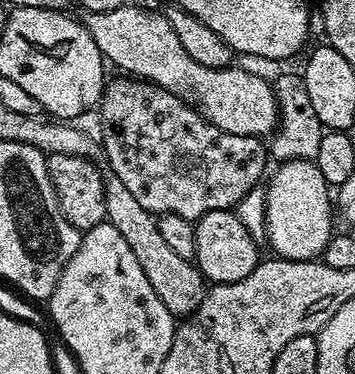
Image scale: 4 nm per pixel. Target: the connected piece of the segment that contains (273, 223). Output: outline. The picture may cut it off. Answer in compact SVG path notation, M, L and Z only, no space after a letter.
M315 160L281 161L276 174L266 181L264 195L264 237L277 258L286 261L315 261L332 237L334 197Z

